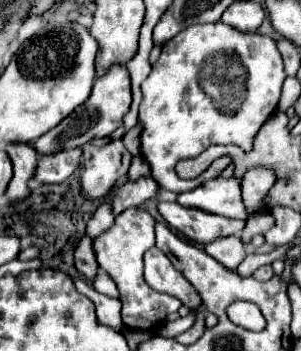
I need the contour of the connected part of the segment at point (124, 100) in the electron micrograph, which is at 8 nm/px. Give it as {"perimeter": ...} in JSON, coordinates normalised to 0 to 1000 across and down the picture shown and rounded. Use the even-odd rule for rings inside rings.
{"perimeter":[[[369,191],[342,219],[322,219],[309,236],[309,259],[296,282],[256,305],[229,333],[216,333],[183,368],[110,402],[110,425],[130,442],[169,442],[209,425],[249,425],[296,407],[316,390],[355,390],[389,362],[409,356],[409,328],[435,299],[435,225],[415,191]]]}

